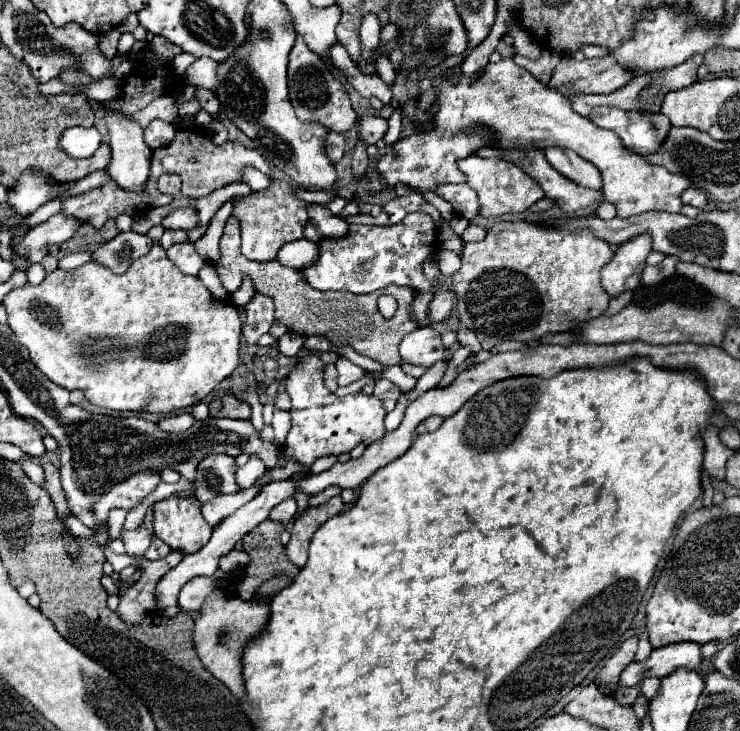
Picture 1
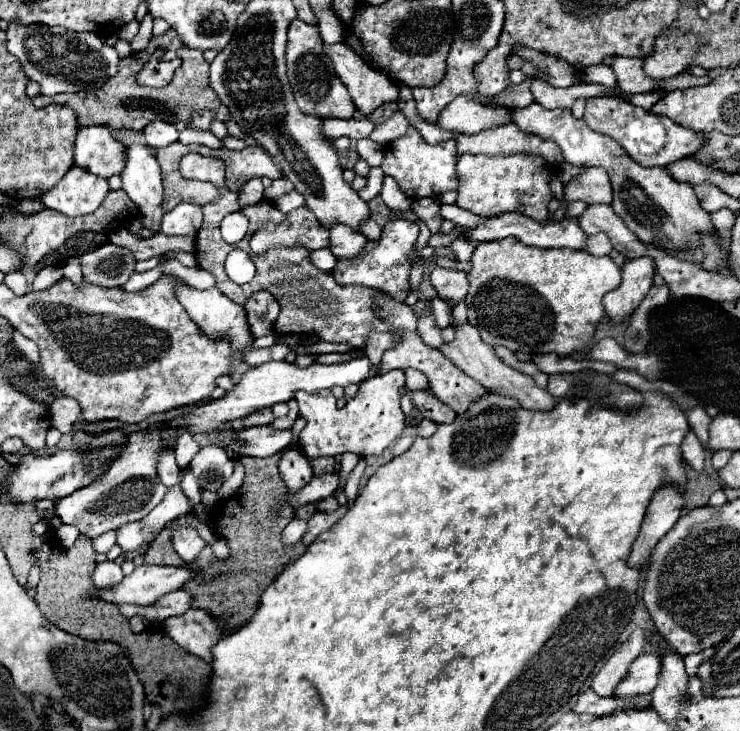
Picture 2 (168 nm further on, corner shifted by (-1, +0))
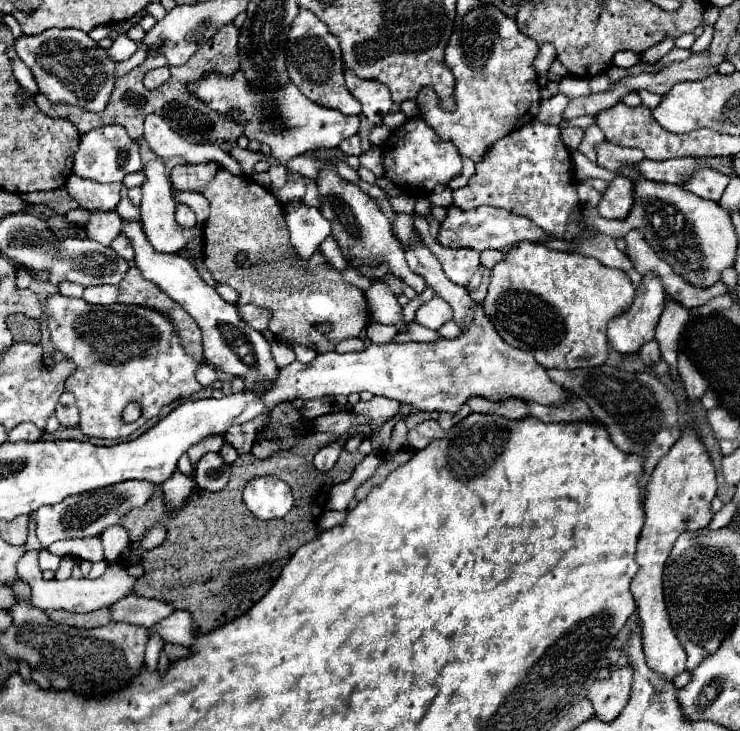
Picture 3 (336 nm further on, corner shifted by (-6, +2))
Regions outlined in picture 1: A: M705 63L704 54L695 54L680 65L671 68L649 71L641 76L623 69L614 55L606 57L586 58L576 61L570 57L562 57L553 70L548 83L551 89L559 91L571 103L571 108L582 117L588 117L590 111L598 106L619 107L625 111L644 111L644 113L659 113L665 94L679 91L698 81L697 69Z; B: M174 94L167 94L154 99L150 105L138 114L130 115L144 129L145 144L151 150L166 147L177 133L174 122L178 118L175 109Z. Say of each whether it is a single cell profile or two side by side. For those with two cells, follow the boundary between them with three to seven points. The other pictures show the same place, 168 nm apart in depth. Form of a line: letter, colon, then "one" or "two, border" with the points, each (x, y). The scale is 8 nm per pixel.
A: two, border (638, 76), (609, 93), (573, 92), (567, 97)
B: two, border (173, 124), (159, 118), (154, 118), (145, 129)

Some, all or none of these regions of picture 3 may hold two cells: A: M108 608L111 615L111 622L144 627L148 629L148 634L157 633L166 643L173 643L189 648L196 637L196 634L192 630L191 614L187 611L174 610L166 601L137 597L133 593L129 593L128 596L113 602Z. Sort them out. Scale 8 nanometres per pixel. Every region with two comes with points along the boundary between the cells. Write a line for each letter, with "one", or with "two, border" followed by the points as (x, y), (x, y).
A: two, border (174, 612), (159, 620), (148, 630)

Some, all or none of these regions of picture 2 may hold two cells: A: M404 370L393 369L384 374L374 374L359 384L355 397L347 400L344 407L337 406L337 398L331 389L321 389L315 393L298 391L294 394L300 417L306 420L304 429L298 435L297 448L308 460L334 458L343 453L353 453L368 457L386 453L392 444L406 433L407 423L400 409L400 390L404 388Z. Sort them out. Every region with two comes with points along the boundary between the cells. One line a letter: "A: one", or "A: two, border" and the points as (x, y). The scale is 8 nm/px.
A: one

